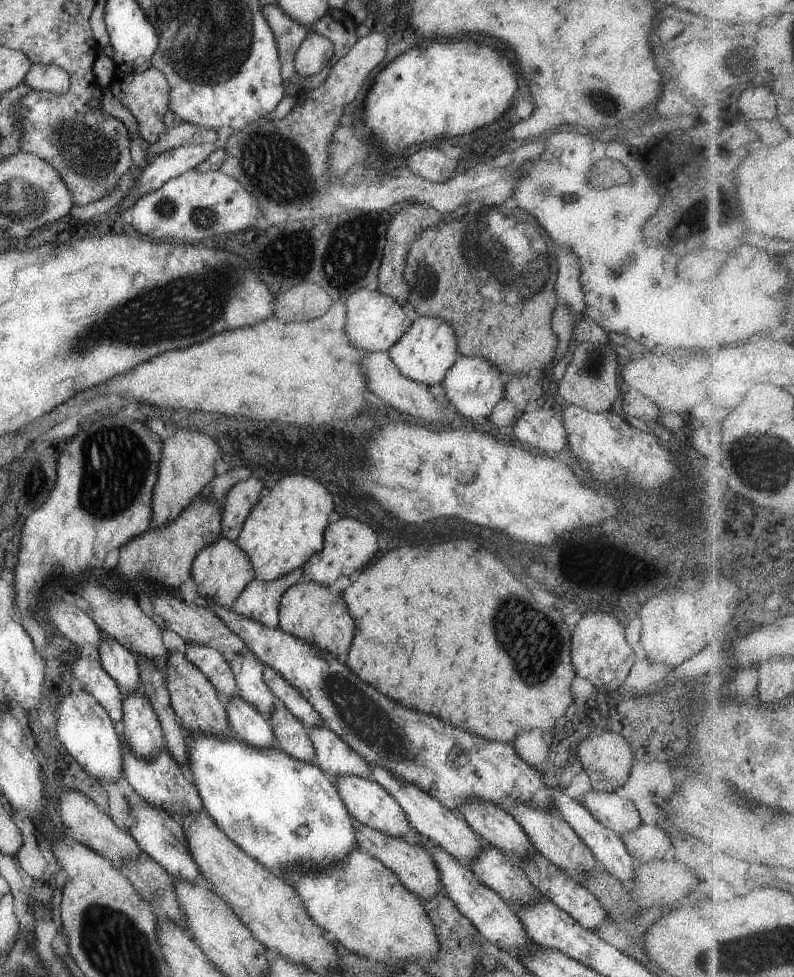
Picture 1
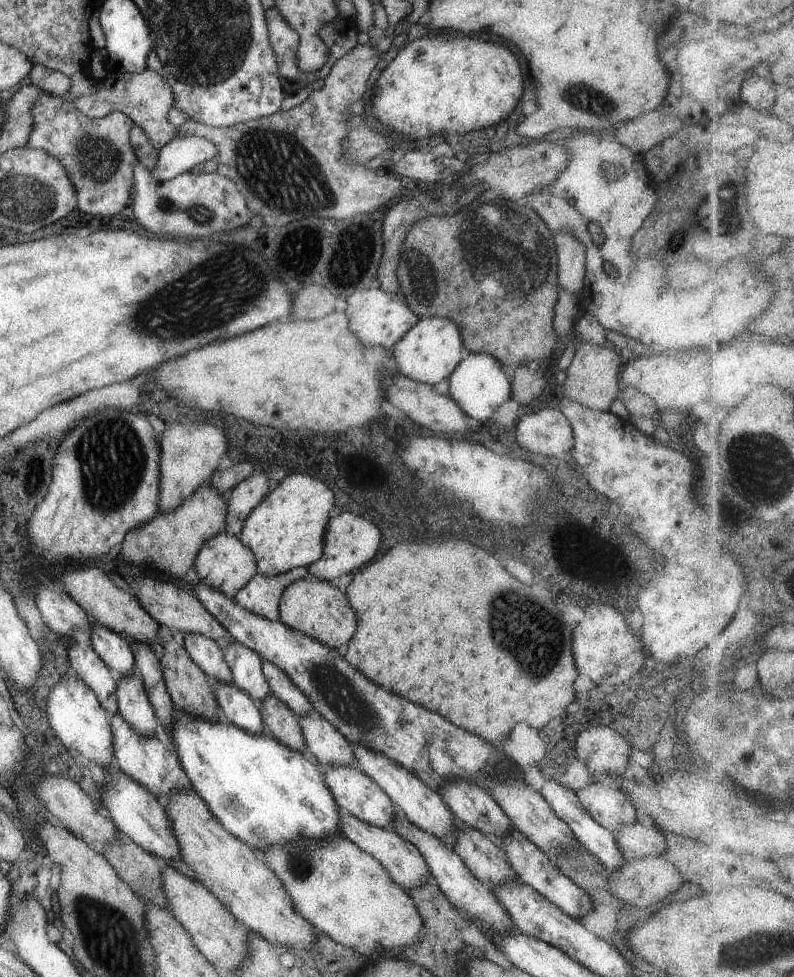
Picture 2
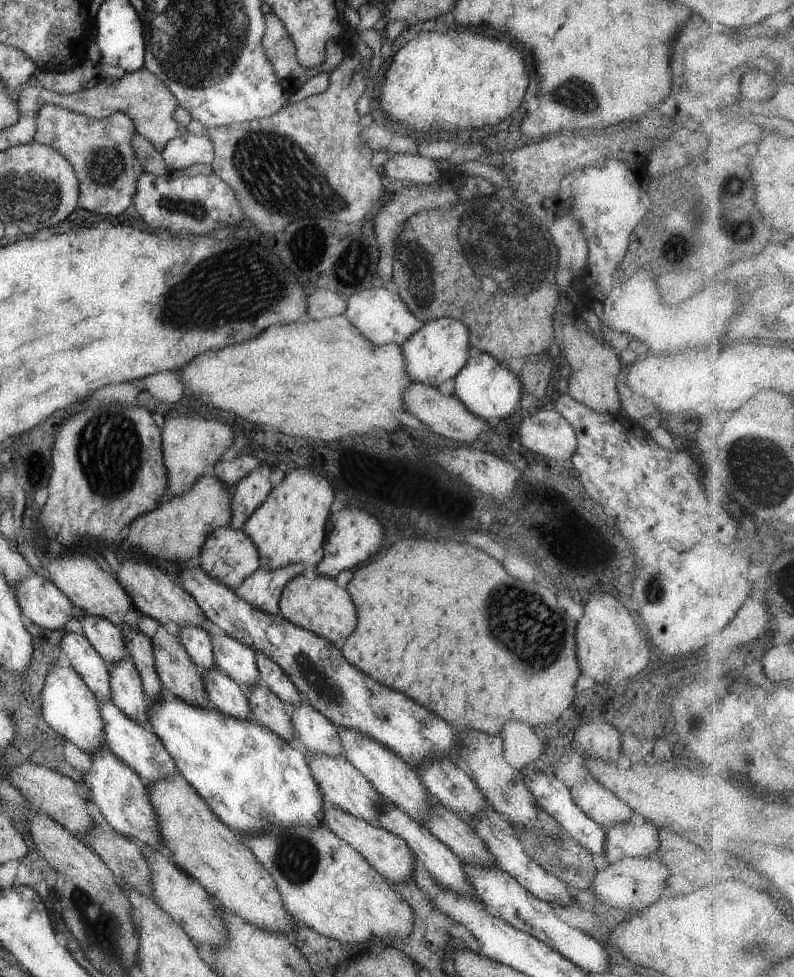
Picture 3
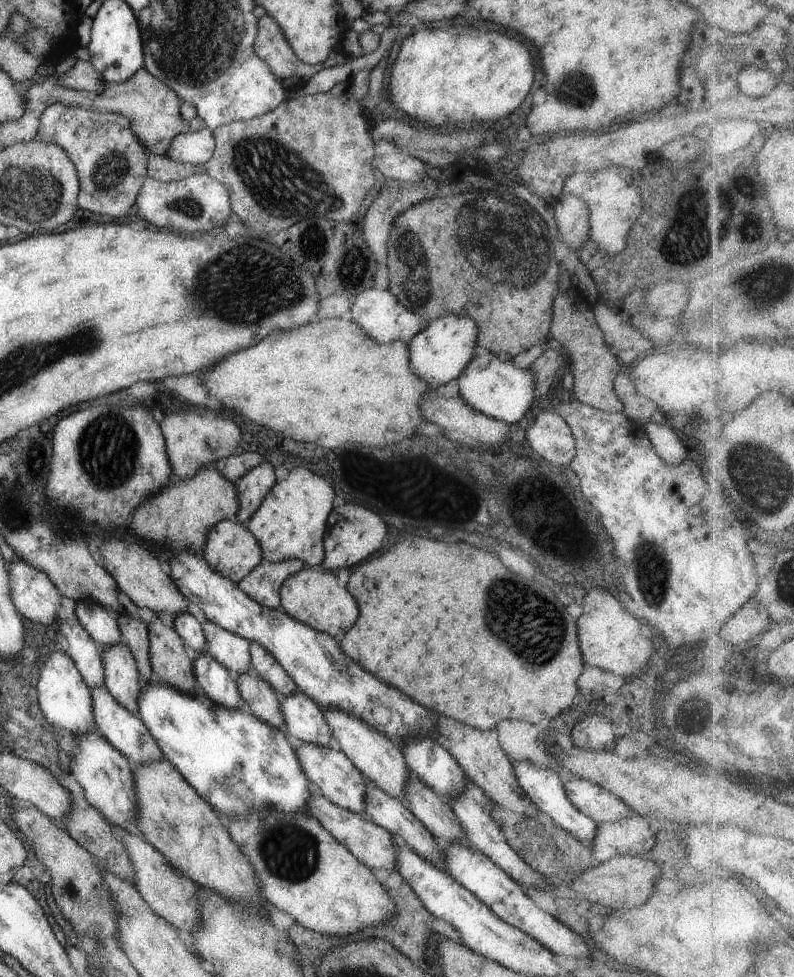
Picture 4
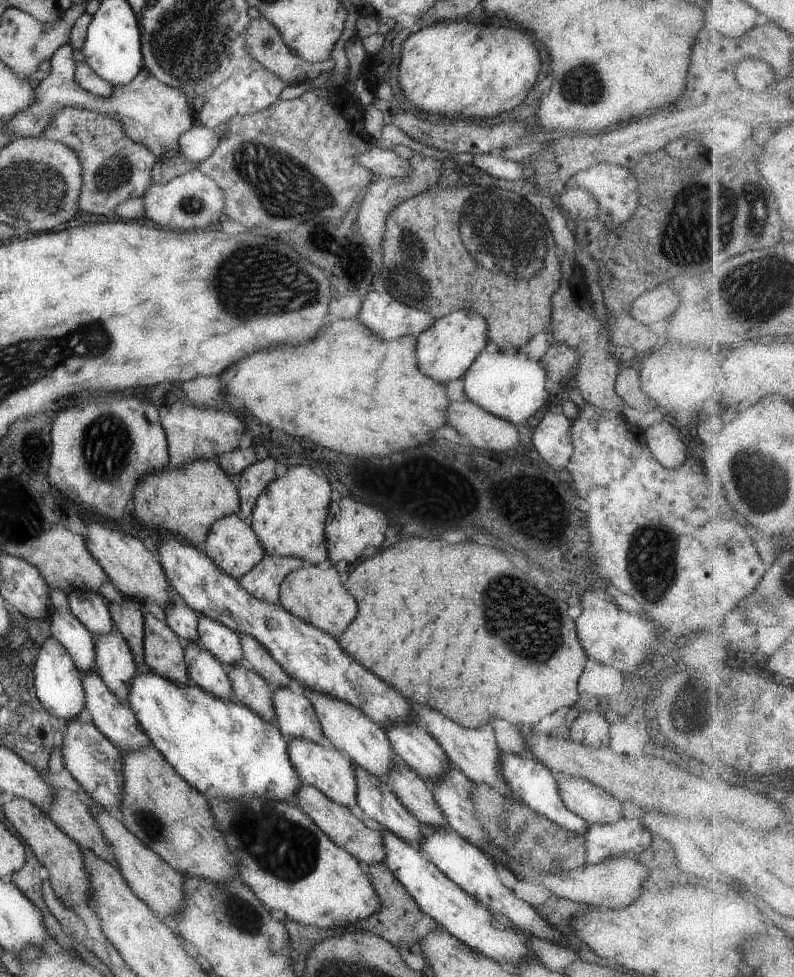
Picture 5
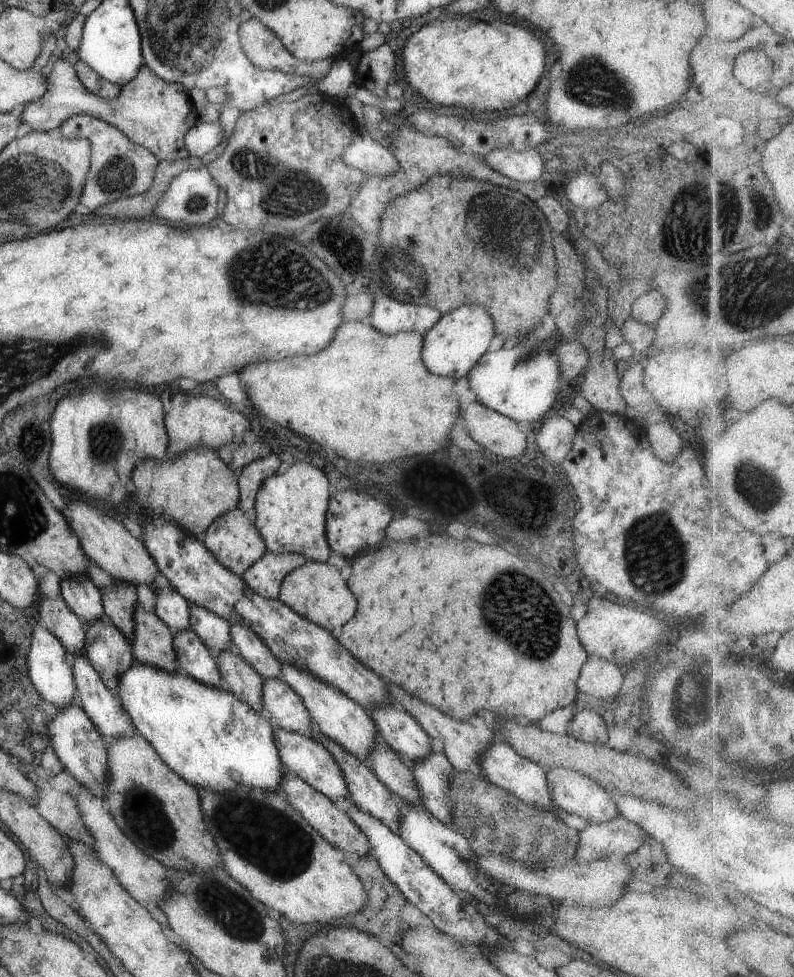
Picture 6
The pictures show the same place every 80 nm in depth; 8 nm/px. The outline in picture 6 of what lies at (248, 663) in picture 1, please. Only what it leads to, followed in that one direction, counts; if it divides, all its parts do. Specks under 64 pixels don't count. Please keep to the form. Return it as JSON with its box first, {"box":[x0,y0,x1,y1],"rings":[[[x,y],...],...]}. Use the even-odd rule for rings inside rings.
{"box":[189,603,233,655],"rings":[[[189,603],[190,629],[214,655],[233,650],[229,624],[219,615]]]}

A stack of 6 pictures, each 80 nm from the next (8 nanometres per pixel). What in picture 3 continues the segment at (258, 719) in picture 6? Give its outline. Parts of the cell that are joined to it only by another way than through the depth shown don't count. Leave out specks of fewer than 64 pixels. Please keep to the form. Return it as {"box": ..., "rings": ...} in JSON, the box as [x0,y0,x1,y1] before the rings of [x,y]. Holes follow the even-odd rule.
{"box":[148,694,325,835],"rings":[[[165,694],[155,703],[151,701],[148,702],[148,704],[148,728],[159,737],[165,750],[172,756],[172,760],[176,764],[178,772],[183,775],[183,778],[185,778],[185,780],[196,790],[196,793],[208,804],[208,807],[216,814],[217,818],[227,826],[227,828],[235,828],[233,831],[249,835],[250,833],[263,834],[263,832],[272,825],[286,827],[302,824],[312,829],[317,829],[322,825],[321,820],[324,815],[325,800],[321,792],[319,792],[319,788],[309,770],[307,755],[303,755],[301,752],[291,748],[289,743],[285,742],[282,738],[279,738],[276,734],[273,734],[270,730],[263,728],[255,721],[240,721],[239,719],[228,717],[212,707],[205,709],[191,707],[185,701],[182,701],[181,699],[173,699]]]}

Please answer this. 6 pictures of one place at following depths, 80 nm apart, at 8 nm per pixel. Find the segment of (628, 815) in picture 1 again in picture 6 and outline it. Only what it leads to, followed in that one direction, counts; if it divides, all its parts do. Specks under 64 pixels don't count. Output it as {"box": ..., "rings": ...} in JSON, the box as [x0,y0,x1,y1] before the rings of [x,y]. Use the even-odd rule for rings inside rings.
{"box":[546,767,618,823],"rings":[[[559,767],[546,771],[550,797],[561,812],[577,814],[587,823],[604,823],[618,815],[611,794],[590,778]]]}

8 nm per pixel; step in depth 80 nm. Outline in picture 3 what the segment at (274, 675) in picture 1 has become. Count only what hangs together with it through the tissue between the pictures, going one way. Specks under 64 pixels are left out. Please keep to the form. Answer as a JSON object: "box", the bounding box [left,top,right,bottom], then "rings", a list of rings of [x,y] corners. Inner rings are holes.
{"box":[255,652,306,707],"rings":[[[255,652],[259,683],[272,690],[288,707],[298,707],[306,701],[278,664],[262,652]]]}

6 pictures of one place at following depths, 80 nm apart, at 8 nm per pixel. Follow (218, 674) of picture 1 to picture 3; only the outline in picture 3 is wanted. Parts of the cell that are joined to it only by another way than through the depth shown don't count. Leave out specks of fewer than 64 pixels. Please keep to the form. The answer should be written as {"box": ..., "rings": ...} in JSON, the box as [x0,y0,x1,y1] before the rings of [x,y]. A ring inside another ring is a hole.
{"box":[178,627,217,671],"rings":[[[181,627],[178,640],[182,642],[187,654],[201,671],[217,668],[212,653],[211,634],[201,627]]]}

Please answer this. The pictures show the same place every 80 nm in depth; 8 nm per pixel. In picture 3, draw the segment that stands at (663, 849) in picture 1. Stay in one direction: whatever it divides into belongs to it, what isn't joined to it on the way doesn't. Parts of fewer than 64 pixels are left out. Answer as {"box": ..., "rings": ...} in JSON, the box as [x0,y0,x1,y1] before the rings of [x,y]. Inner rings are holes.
{"box":[601,822,659,864],"rings":[[[618,822],[605,827],[605,854],[601,863],[613,864],[627,857],[655,857],[659,840],[651,822]]]}

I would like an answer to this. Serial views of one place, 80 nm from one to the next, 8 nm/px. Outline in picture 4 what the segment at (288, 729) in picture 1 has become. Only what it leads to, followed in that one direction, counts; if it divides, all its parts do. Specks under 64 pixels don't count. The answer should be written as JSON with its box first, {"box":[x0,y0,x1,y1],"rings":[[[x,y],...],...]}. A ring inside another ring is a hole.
{"box":[235,674,284,730],"rings":[[[255,674],[235,677],[243,708],[261,722],[282,730],[284,720],[280,711],[281,696]]]}

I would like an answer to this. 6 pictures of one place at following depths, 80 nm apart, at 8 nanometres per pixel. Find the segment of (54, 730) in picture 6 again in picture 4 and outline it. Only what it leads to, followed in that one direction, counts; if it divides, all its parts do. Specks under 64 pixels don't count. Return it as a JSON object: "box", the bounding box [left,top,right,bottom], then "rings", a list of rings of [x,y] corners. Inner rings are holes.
{"box":[68,731,136,830],"rings":[[[97,731],[73,737],[73,740],[79,754],[72,755],[73,760],[69,763],[68,772],[82,786],[88,804],[98,810],[109,824],[125,830],[127,822],[136,822],[136,792],[128,762],[117,749],[97,734]]]}

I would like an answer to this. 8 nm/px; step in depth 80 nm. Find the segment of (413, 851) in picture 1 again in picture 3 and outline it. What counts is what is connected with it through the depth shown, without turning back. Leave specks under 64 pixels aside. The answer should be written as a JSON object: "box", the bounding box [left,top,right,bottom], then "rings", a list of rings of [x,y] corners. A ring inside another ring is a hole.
{"box":[321,801,415,883],"rings":[[[329,801],[324,802],[324,815],[321,824],[357,850],[389,882],[401,883],[411,879],[410,876],[415,856],[401,837],[391,834],[388,830],[377,824],[370,824],[363,819],[351,816],[351,814],[343,812],[338,806],[332,805]]]}

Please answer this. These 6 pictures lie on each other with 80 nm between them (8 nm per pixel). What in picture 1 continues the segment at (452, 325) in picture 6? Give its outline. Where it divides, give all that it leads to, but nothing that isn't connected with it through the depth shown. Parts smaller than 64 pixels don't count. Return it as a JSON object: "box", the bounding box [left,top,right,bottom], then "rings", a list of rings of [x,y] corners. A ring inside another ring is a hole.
{"box":[387,316,461,387],"rings":[[[419,316],[415,319],[387,352],[392,364],[404,378],[427,387],[441,383],[447,370],[453,366],[453,362],[461,358],[457,338],[450,324],[443,322],[441,318],[428,316]]]}

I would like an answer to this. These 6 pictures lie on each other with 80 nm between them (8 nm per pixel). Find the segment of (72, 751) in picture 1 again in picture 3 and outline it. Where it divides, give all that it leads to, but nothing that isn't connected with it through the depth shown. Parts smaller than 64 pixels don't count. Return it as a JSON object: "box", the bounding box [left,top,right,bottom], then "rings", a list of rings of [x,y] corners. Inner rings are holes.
{"box":[40,664,106,754],"rings":[[[55,664],[44,678],[40,696],[43,720],[58,735],[70,740],[77,748],[88,754],[90,751],[96,751],[101,746],[106,746],[99,702],[91,689],[71,666],[63,668]]]}

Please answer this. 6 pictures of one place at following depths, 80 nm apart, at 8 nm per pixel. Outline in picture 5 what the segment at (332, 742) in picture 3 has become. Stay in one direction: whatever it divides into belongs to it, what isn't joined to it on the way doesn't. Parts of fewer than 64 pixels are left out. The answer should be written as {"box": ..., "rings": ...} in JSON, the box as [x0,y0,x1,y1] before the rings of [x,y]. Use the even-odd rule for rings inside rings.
{"box":[271,686,321,743],"rings":[[[294,686],[273,688],[271,702],[275,725],[283,737],[292,736],[314,743],[321,740],[319,721],[303,692]]]}

